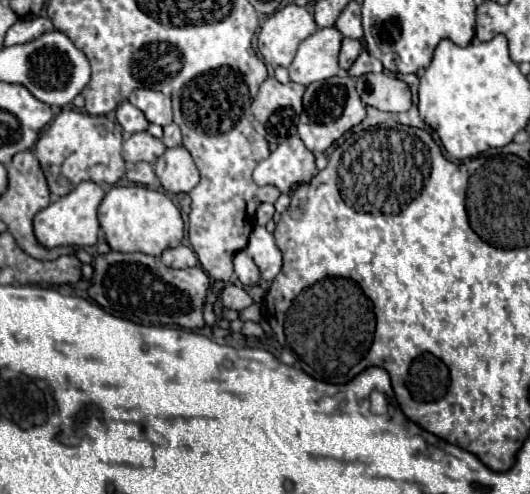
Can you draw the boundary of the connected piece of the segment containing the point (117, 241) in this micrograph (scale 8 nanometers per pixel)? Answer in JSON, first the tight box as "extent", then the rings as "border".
{"extent":[98,185,184,255],"border":[[[142,185],[112,187],[98,207],[98,221],[108,245],[122,253],[140,251],[146,255],[162,255],[164,249],[178,247],[184,237],[184,221],[172,199]]]}

